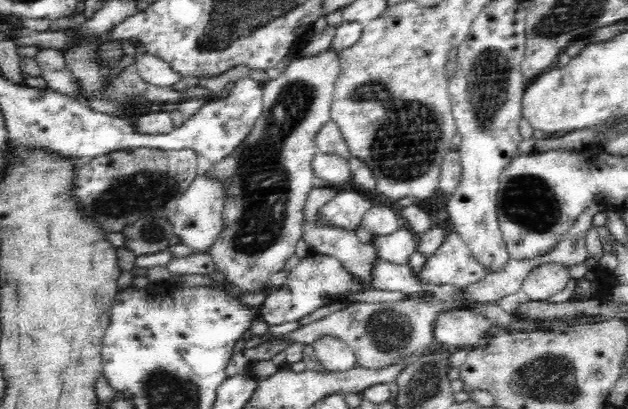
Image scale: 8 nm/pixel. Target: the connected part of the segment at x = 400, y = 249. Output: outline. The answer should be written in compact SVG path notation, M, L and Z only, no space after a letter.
M404 225L388 235L373 235L371 244L374 246L378 259L404 265L410 260L411 253L417 250L417 235Z

